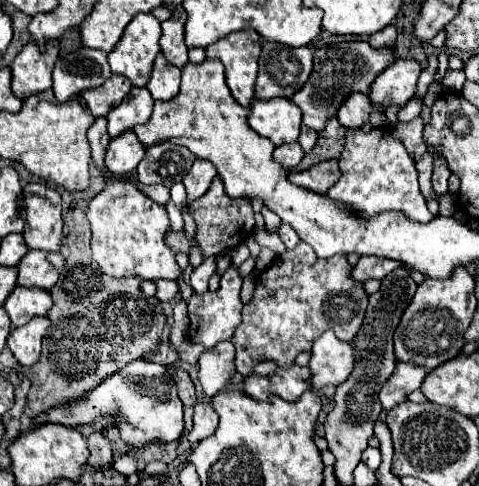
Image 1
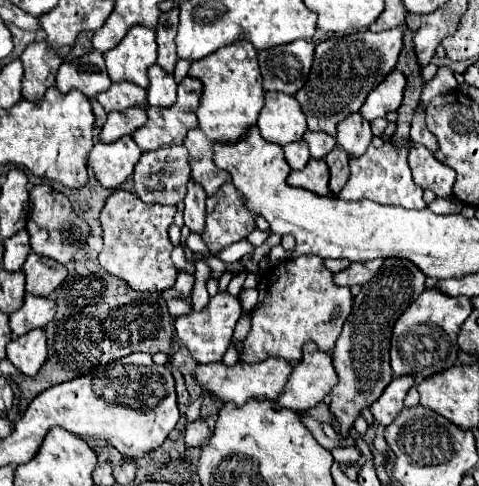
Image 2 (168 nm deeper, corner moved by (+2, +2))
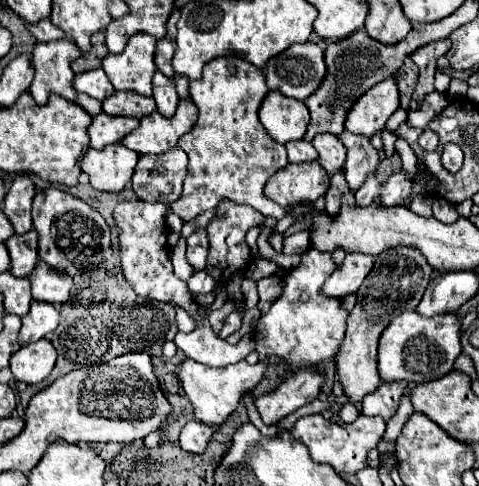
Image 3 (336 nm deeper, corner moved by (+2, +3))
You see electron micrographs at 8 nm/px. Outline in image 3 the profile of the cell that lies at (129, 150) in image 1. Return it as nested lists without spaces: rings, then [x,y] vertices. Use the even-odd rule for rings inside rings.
[[[110,144],[102,150],[90,148],[82,158],[82,172],[88,174],[96,190],[120,192],[132,178],[138,154],[122,144]]]

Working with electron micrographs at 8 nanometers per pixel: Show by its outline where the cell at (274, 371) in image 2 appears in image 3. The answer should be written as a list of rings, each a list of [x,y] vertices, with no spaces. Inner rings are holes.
[[[186,358],[176,376],[182,384],[182,390],[186,392],[192,408],[194,408],[194,416],[196,420],[208,424],[208,426],[216,426],[216,424],[222,424],[238,406],[240,398],[244,392],[250,392],[256,388],[256,384],[262,380],[262,374],[266,370],[266,360],[264,362],[258,362],[254,366],[250,366],[246,360],[238,362],[238,364],[232,364],[232,366],[224,366],[224,368],[210,368],[210,366],[204,366],[200,362],[194,362],[192,358]]]

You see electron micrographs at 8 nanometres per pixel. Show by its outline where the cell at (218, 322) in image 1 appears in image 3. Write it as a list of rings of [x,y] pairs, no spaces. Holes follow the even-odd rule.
[[[234,310],[234,312],[224,320],[224,328],[222,328],[222,332],[220,332],[220,338],[230,336],[230,334],[236,332],[240,326],[242,326],[242,316]]]

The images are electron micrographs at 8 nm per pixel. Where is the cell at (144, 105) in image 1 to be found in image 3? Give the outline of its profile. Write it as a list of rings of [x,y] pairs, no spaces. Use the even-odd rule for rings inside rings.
[[[100,112],[98,116],[94,116],[92,124],[88,126],[88,136],[90,136],[90,148],[104,148],[108,144],[116,144],[120,142],[126,134],[130,134],[134,128],[138,126],[136,118],[130,116],[108,116],[104,112]]]

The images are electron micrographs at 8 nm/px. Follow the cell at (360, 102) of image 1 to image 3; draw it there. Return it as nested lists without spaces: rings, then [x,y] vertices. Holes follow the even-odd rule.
[[[342,132],[340,140],[348,148],[344,176],[346,176],[348,188],[352,192],[356,192],[356,188],[360,188],[364,184],[364,180],[368,178],[368,172],[376,172],[380,158],[378,158],[378,152],[372,148],[370,138],[366,138],[366,136]]]

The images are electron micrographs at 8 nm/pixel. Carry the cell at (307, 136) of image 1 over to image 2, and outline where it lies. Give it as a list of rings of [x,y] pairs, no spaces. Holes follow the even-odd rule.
[[[306,131],[304,141],[310,145],[310,157],[314,159],[322,159],[336,145],[336,139],[322,131]]]

